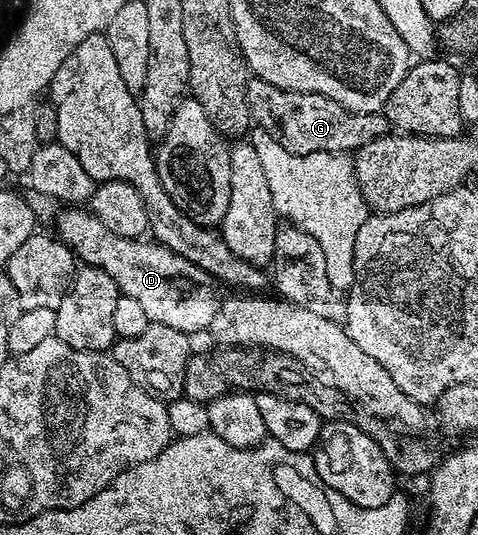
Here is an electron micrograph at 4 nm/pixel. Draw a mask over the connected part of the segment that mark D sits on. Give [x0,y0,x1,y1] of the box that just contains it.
[54,207,222,335]

